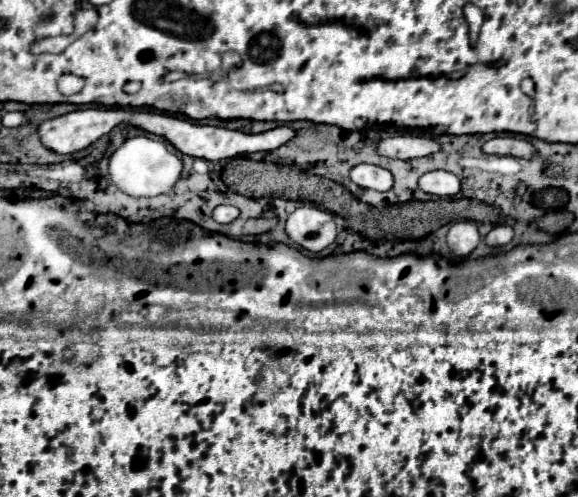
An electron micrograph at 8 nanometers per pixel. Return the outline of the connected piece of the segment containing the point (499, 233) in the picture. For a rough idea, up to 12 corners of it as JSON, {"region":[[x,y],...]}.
{"region":[[500,223],[486,235],[492,247],[508,245],[514,237],[512,227]]}

